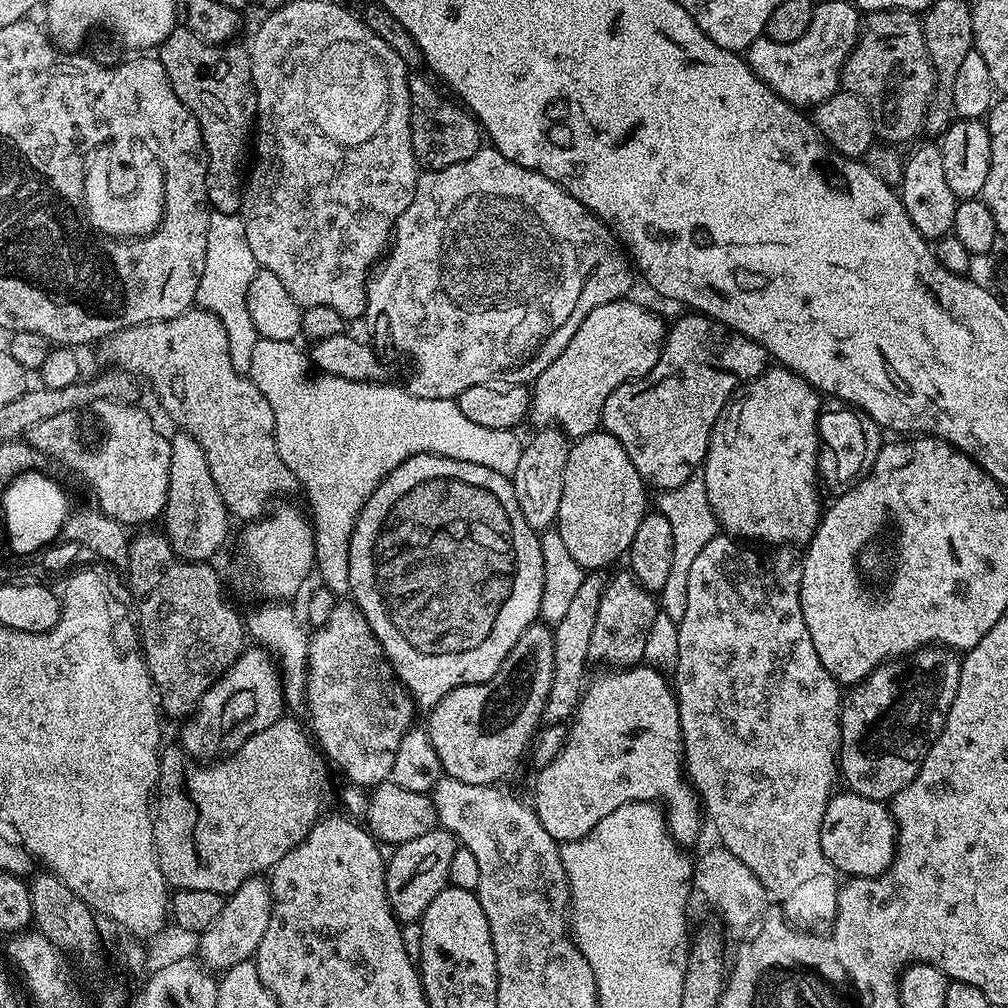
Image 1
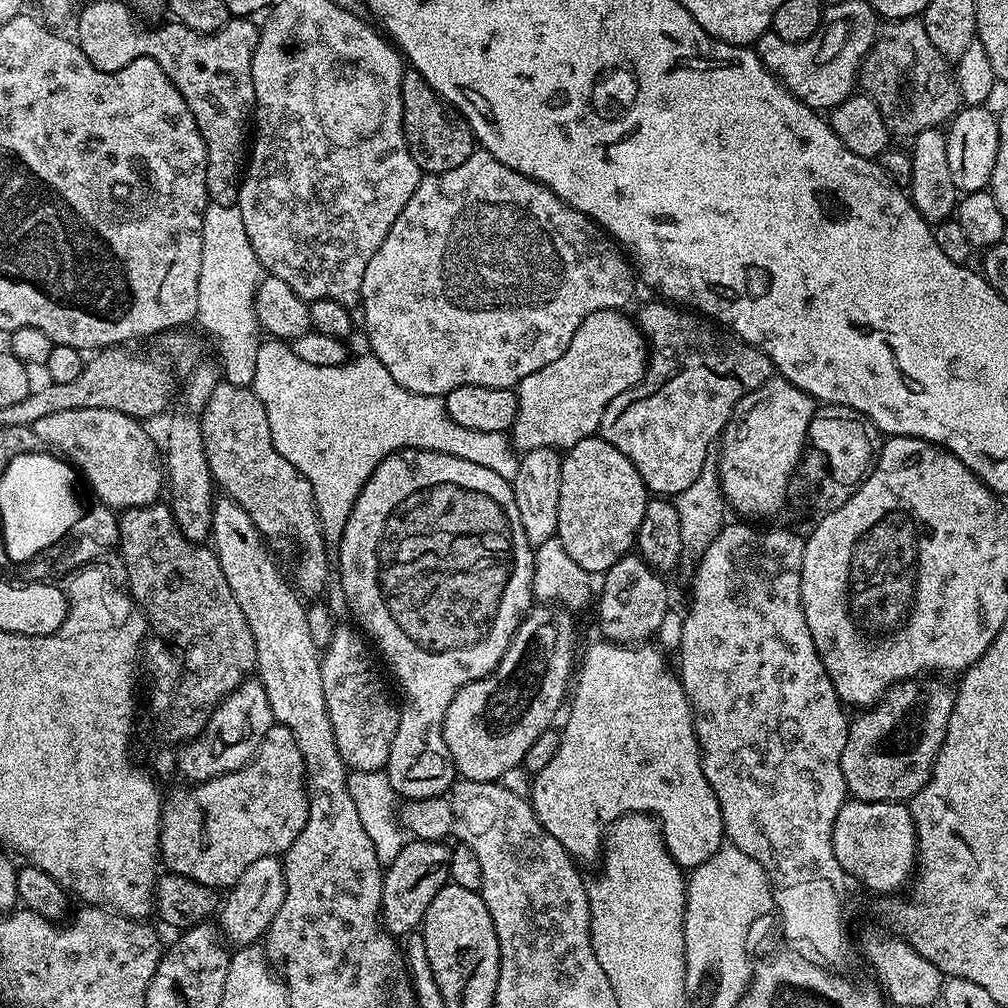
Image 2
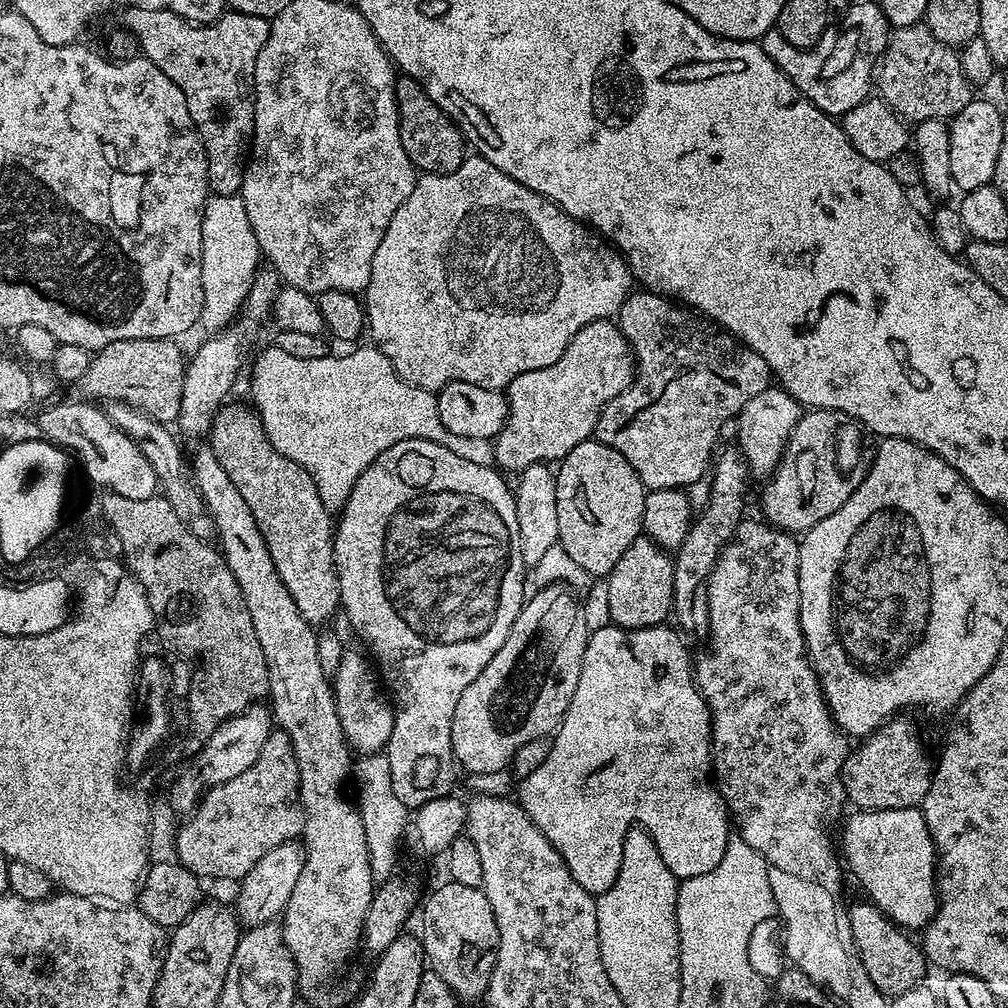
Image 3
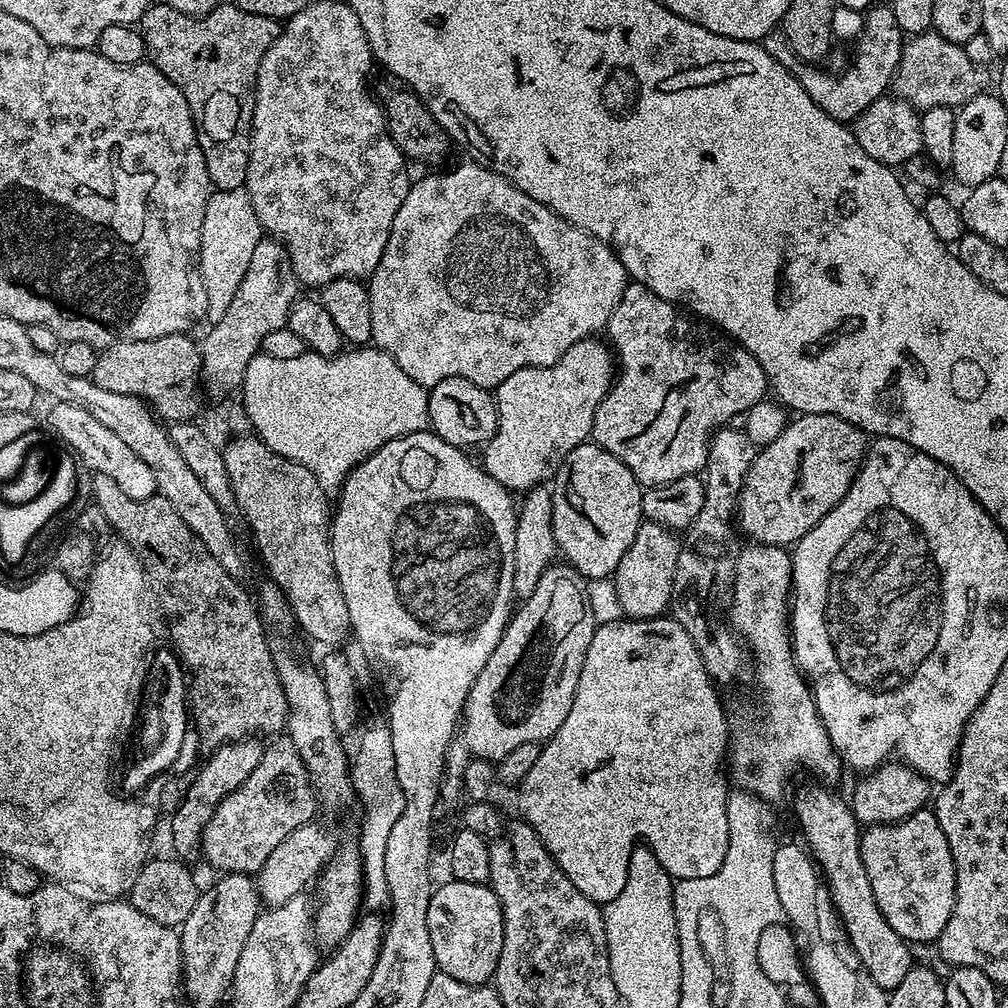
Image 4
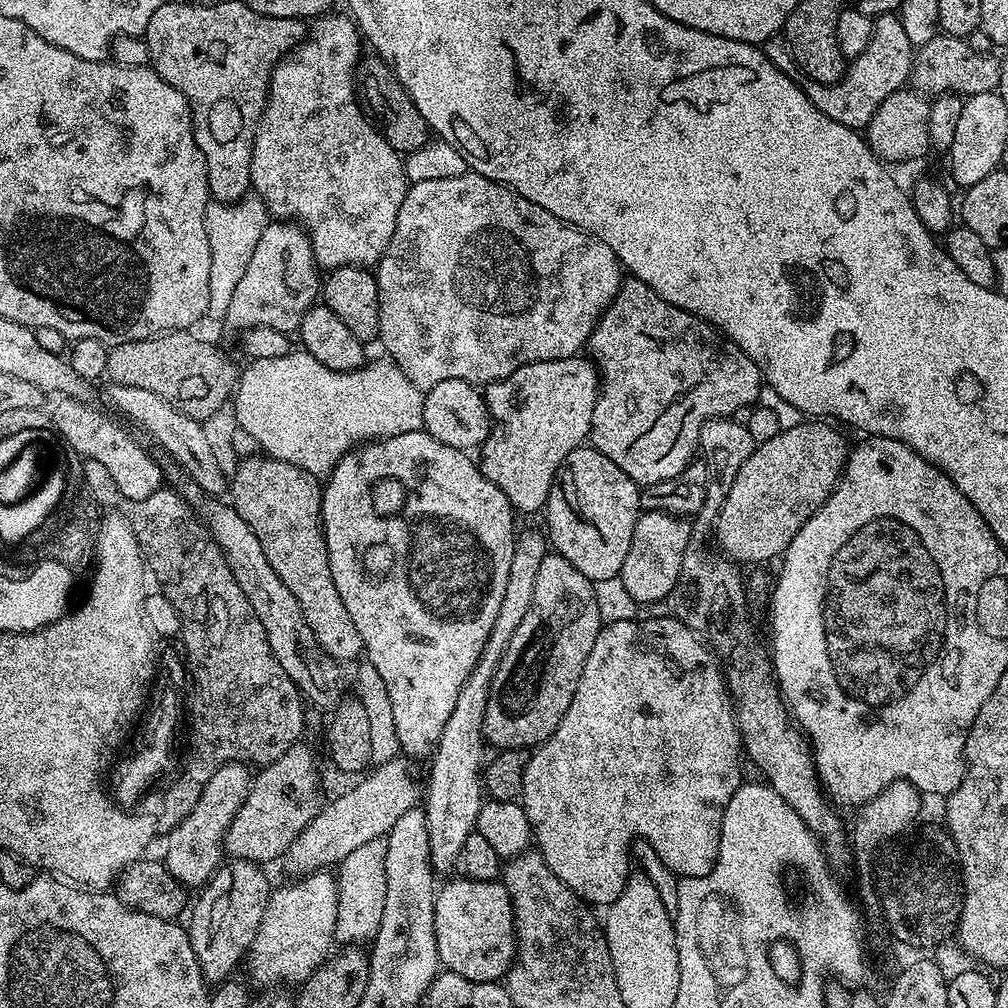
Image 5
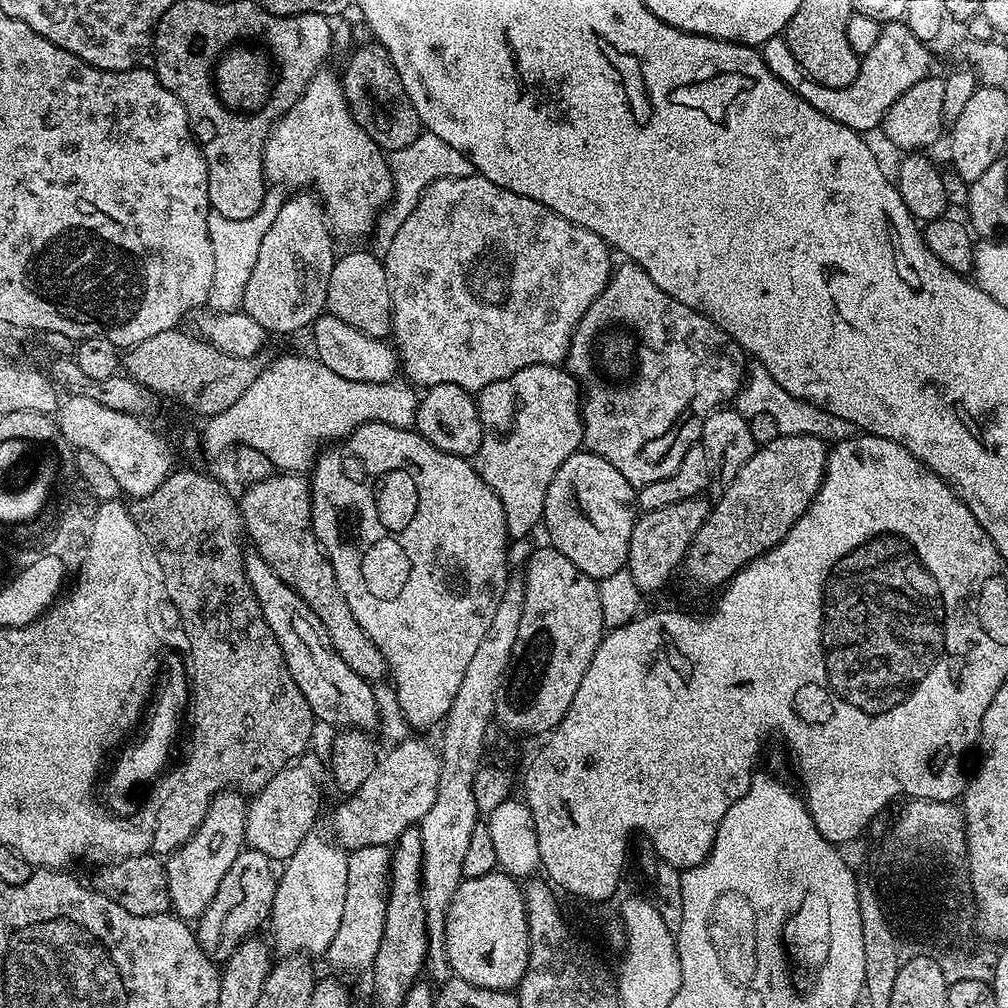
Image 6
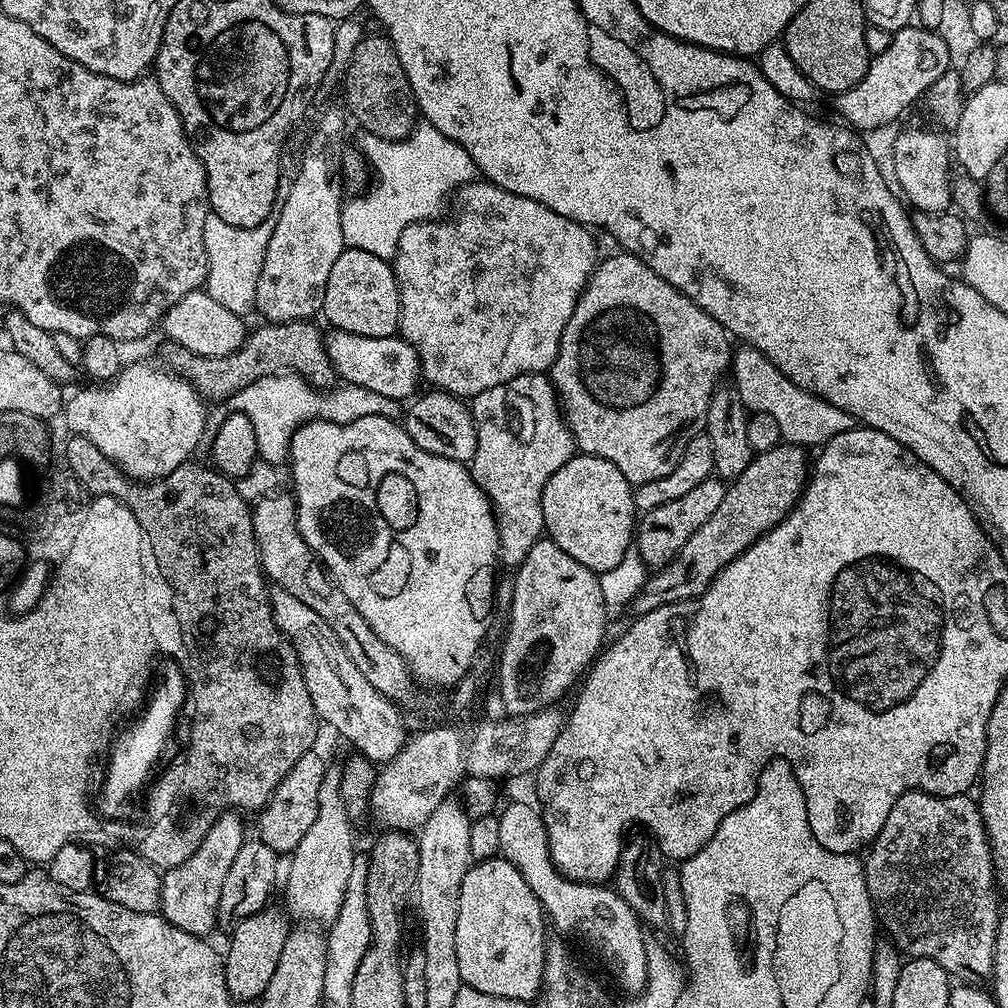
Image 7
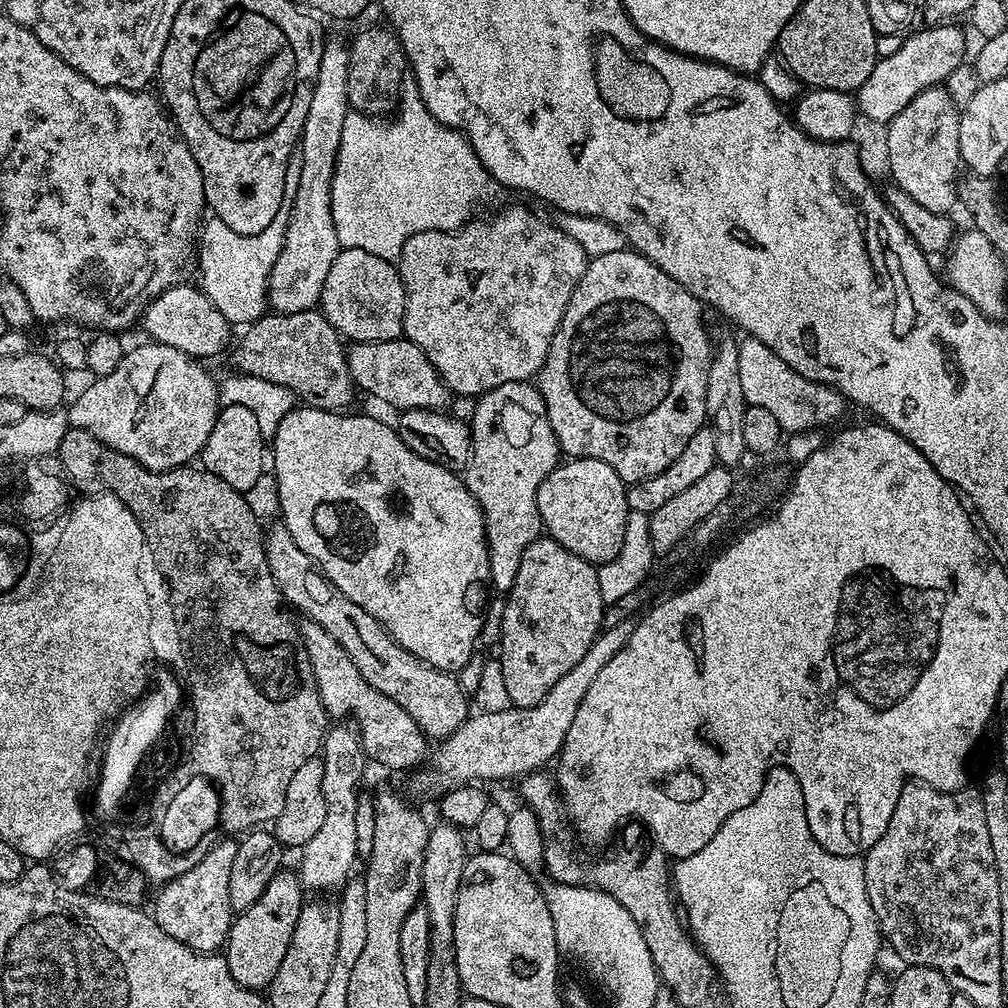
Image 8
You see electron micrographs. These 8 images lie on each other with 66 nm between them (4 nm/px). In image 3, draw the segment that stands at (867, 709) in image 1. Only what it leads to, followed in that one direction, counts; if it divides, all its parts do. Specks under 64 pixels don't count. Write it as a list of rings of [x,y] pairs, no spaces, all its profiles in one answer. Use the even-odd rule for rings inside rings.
[[[897,714],[887,720],[882,727],[863,741],[861,748],[853,747],[844,759],[842,766],[842,786],[847,803],[853,809],[878,809],[914,807],[923,805],[926,790],[930,790],[933,761],[928,761],[928,752],[924,749],[924,740],[920,737],[920,728],[912,720],[907,720],[907,715]]]

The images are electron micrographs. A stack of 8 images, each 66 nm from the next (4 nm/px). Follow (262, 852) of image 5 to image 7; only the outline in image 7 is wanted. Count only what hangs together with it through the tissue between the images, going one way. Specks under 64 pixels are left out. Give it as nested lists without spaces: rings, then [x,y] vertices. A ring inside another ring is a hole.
[[[313,750],[298,758],[290,774],[286,774],[286,778],[282,778],[282,782],[276,787],[270,803],[259,813],[258,838],[278,854],[292,853],[298,842],[306,838],[306,830],[314,826],[314,818],[318,818],[318,790],[322,790],[322,778],[326,767],[326,761],[318,752]]]

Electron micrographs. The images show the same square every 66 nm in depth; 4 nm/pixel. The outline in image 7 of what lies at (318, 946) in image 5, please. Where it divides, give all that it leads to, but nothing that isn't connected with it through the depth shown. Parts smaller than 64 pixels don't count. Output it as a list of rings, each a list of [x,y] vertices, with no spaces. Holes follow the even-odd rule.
[[[325,767],[322,790],[318,790],[318,818],[314,818],[314,826],[306,830],[306,838],[302,838],[302,842],[298,842],[298,846],[290,853],[289,860],[292,861],[288,864],[288,877],[284,880],[284,900],[288,903],[287,915],[292,918],[297,916],[300,919],[297,921],[311,922],[316,926],[328,926],[338,918],[343,898],[346,897],[350,870],[353,869],[354,858],[358,854],[358,848],[352,845],[354,823],[347,816],[346,802],[340,793],[340,773],[339,767]]]

